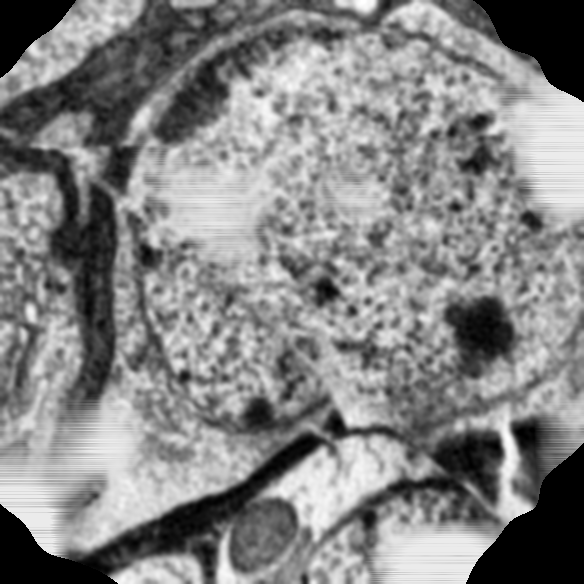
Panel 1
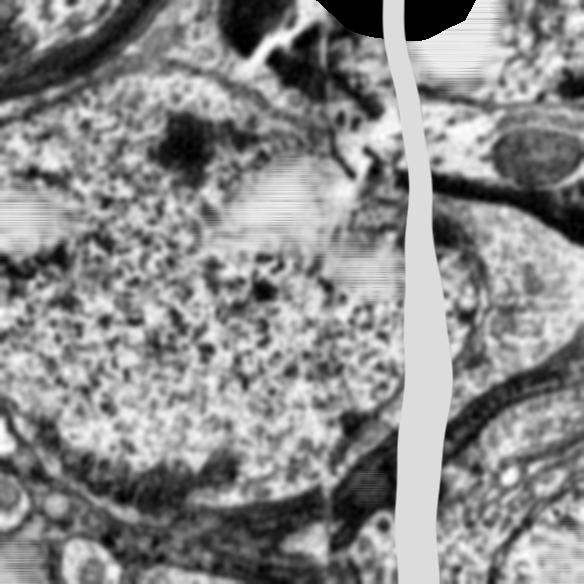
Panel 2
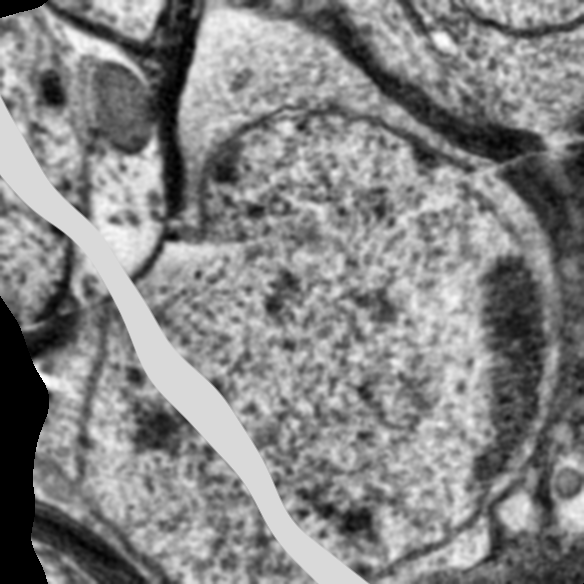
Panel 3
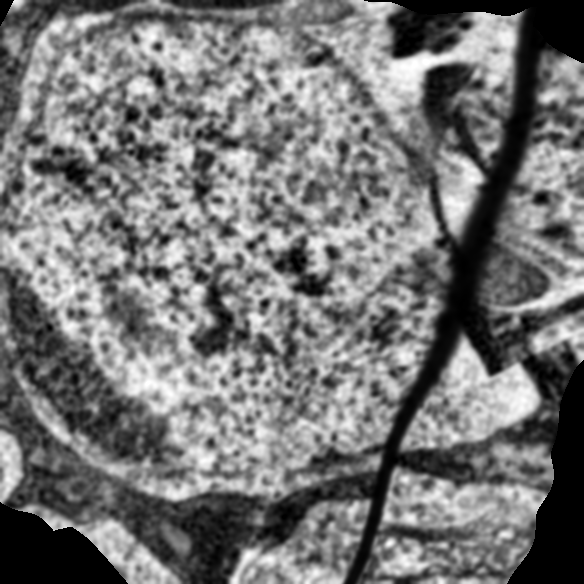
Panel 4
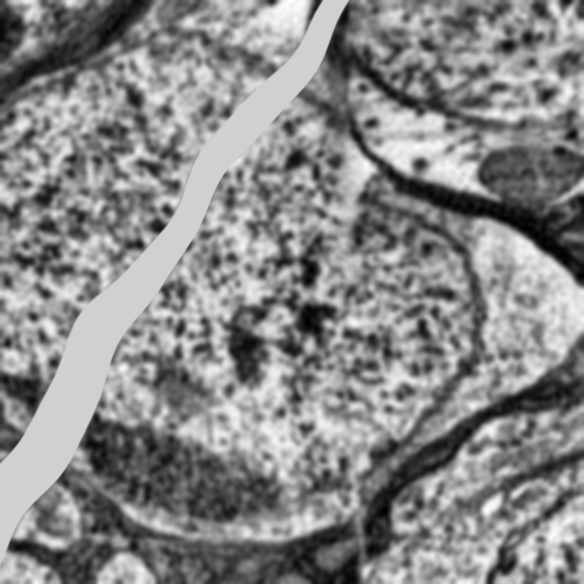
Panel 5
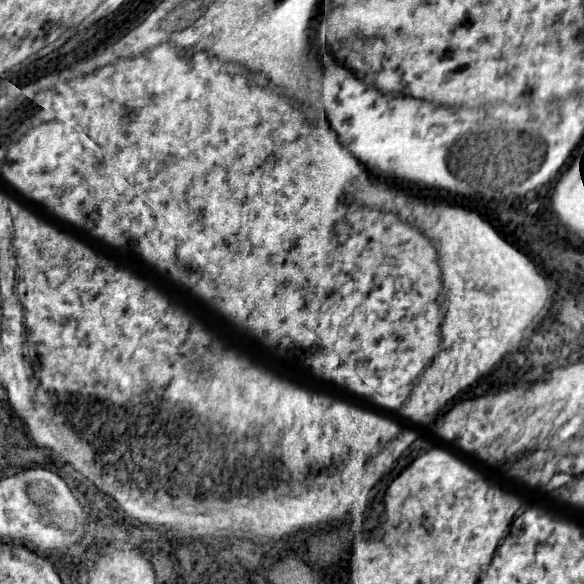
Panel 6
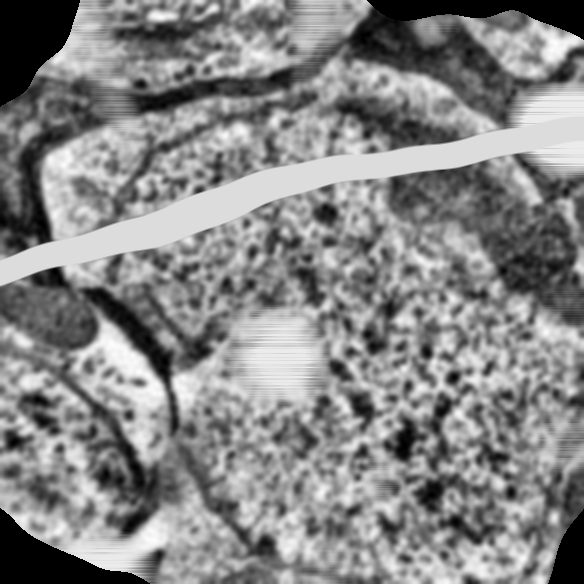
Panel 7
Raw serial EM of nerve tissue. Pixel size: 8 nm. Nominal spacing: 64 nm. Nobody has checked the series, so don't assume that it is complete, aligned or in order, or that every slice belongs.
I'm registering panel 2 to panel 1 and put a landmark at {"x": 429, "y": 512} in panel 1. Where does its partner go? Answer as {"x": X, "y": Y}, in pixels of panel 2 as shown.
{"x": 368, "y": 70}

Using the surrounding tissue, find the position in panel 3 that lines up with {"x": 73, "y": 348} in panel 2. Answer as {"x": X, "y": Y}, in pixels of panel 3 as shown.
{"x": 402, "y": 457}

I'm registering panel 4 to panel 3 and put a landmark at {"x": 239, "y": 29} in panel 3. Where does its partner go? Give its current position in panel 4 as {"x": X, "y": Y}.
{"x": 508, "y": 408}

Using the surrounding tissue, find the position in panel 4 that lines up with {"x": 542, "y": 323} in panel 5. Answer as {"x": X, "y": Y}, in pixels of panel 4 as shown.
{"x": 476, "y": 394}

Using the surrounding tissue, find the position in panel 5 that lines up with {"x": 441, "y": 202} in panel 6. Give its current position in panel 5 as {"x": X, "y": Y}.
{"x": 474, "y": 208}

